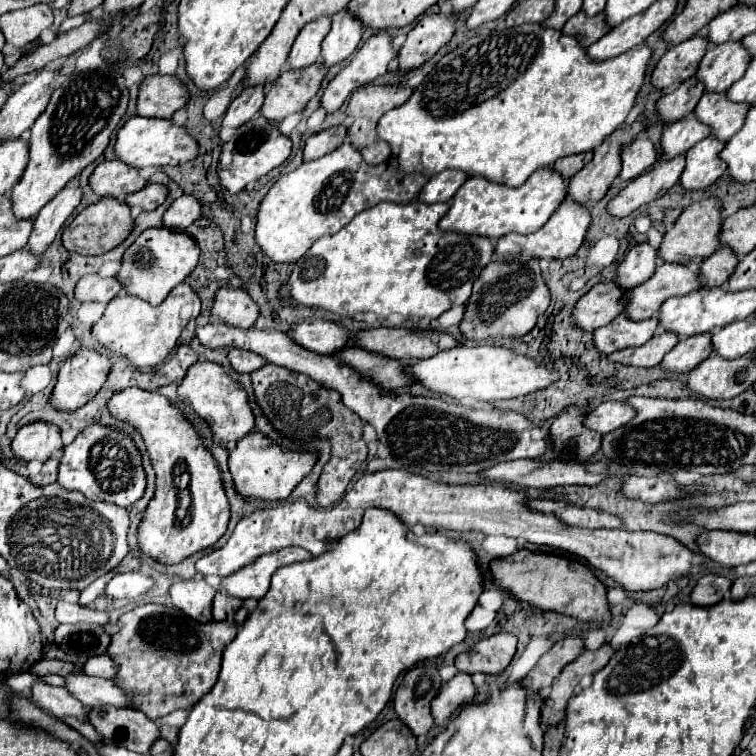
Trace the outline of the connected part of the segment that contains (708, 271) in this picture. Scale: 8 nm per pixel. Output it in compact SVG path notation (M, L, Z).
M719 247L711 257L707 257L699 267L703 275L703 285L719 287L725 285L727 279L733 275L739 257L729 247Z

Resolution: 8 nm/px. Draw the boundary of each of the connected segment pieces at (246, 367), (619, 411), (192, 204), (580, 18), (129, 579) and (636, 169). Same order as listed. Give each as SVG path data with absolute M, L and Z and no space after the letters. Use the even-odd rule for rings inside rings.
M237 347L229 349L229 361L237 373L253 373L255 369L267 363L267 359L263 359L261 355L251 353L247 349L237 349Z
M605 401L585 417L585 425L599 433L611 433L627 425L635 417L635 409L627 401Z
M181 195L171 203L163 215L163 225L171 231L185 231L195 219L201 217L201 203L193 195Z
M581 11L581 13L573 15L573 17L565 23L563 33L575 35L583 47L589 47L589 45L593 45L599 37L603 37L603 35L611 29L611 27L605 23L603 17L605 17L603 13L599 13L599 15L595 15L595 17L589 17L589 15L583 15L583 11Z
M129 571L129 573L115 575L107 583L103 595L109 599L135 599L135 597L145 595L153 585L155 581L151 577L137 571Z
M637 137L629 147L623 149L623 169L621 169L619 177L623 181L635 179L645 169L649 169L657 161L657 157L659 157L659 153L657 153L655 145L645 137Z

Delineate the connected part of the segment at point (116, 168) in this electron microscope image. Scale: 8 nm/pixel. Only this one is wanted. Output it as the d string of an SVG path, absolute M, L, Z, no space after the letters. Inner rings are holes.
M119 159L99 163L89 181L97 195L101 195L101 197L111 195L117 199L125 199L127 195L131 195L147 185L147 179L143 179L139 175L139 169L135 169L127 163L121 163Z

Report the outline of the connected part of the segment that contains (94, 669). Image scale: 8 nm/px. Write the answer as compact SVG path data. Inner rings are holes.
M97 655L97 657L91 657L83 671L87 675L95 675L95 677L103 677L103 679L113 679L117 675L117 665L113 663L113 659L109 655Z

